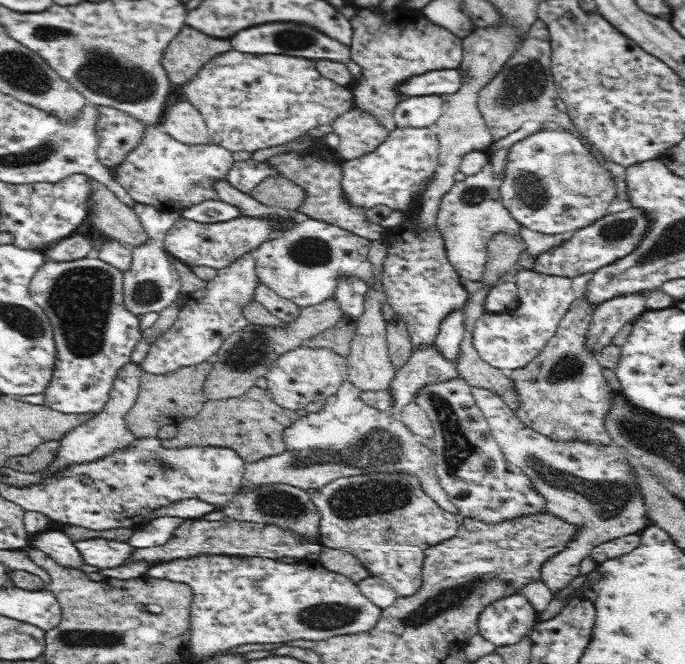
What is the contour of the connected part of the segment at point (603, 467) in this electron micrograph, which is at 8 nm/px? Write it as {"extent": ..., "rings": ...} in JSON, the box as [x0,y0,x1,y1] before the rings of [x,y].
{"extent":[471,387,651,596],"rings":[[[471,387],[471,393],[506,459],[532,479],[533,488],[544,498],[545,512],[577,526],[577,538],[542,568],[541,580],[553,596],[560,595],[576,576],[580,576],[580,564],[596,546],[627,535],[640,534],[651,525],[644,497],[638,492],[630,465],[634,460],[624,453],[624,449],[618,445],[597,445],[584,441],[556,442],[524,426],[515,411],[492,391]]]}

